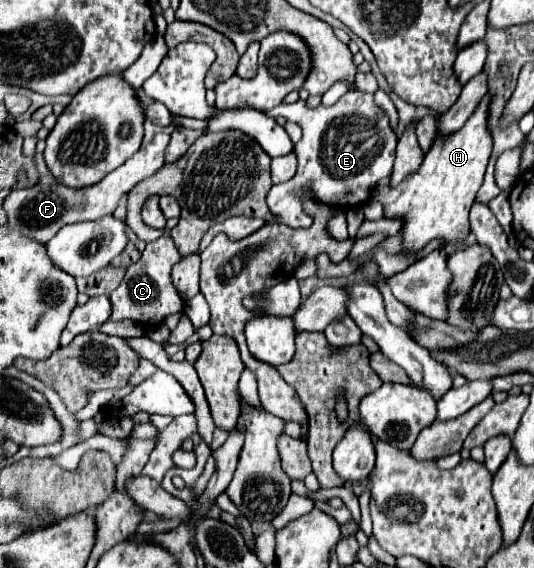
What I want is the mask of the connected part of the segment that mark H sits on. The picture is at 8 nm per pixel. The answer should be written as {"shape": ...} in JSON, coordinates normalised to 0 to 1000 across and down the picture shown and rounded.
{"shape":[[[912,164],[860,231],[841,238],[818,234],[788,294],[755,315],[755,322],[743,329],[706,329],[699,336],[699,350],[717,361],[725,382],[755,382],[758,396],[751,410],[758,414],[758,442],[788,442],[788,435],[815,417],[863,424],[878,414],[878,368],[904,322],[923,262],[923,241],[912,224],[916,181],[919,171]]]}

